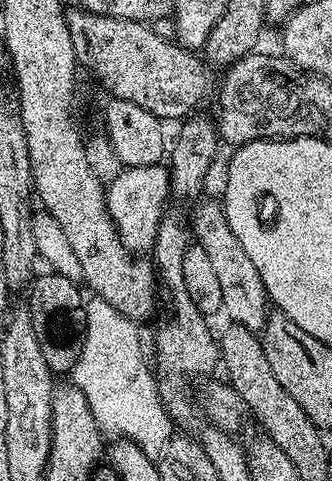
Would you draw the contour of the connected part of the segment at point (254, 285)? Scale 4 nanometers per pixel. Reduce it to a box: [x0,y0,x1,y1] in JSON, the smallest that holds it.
[192,199,268,333]

